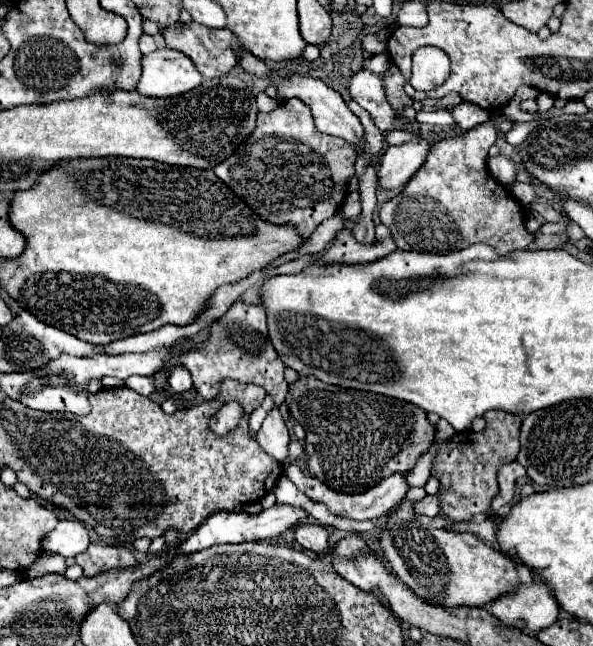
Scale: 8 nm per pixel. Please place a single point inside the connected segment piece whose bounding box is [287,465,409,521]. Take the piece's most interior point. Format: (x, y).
(377, 501)

